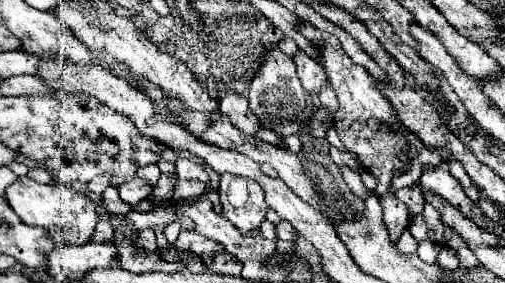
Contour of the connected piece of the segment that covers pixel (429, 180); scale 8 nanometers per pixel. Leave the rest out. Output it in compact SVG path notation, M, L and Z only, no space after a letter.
M442 161L436 167L424 165L422 167L422 187L430 193L440 195L442 199L446 199L450 205L454 205L460 213L464 213L466 217L470 217L470 211L474 209L476 219L482 219L484 213L468 199L468 195L464 193L462 185L458 179L454 179L448 171L448 163Z

